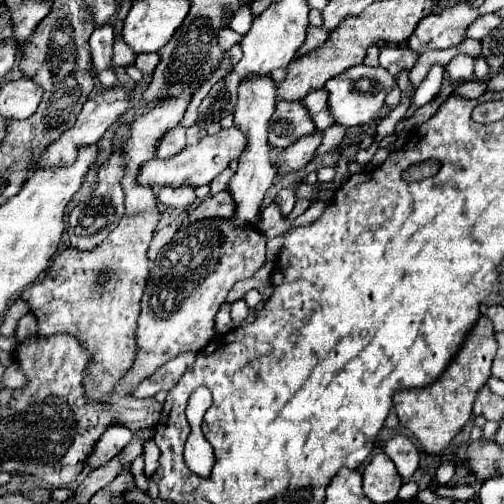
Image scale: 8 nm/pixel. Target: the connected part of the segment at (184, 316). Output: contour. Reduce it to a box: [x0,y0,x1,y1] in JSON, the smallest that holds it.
[120,219,266,393]

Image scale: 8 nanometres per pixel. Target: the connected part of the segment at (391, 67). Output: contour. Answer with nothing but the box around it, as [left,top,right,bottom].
[380,45,418,75]

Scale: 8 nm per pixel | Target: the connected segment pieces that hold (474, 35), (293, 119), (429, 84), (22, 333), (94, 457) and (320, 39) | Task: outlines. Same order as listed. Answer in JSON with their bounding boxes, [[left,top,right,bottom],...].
[[466,13,500,39],[268,101,314,149],[414,65,444,107],[16,313,38,341],[88,423,134,469],[298,25,330,57]]

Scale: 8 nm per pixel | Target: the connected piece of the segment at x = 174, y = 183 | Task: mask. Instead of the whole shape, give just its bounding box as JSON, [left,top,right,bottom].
[138,127,246,187]

